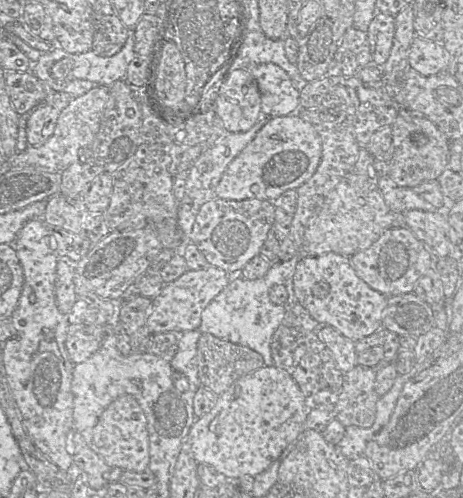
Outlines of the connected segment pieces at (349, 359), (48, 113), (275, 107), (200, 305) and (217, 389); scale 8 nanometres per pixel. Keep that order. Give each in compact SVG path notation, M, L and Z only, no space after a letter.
M327 324L320 325L320 336L333 353L334 359L343 373L350 371L357 365L358 353L353 340Z
M49 102L30 112L26 126L29 146L43 145L54 134L60 112Z
M264 63L253 66L250 73L258 84L264 116L296 114L300 108L300 91L282 68L274 63Z
M215 266L200 270L188 270L175 281L165 284L161 293L152 299L147 326L151 334L173 332L183 334L197 330L201 315L208 304L229 284L233 275Z
M202 333L197 343L197 367L201 386L221 395L242 376L264 367L264 358L247 346Z

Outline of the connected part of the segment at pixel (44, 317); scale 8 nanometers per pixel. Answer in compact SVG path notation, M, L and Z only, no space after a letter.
M42 218L34 219L27 222L24 227L20 230L17 239L15 241L15 250L19 258L20 264L23 268L24 284L21 296L18 301L18 305L11 315L12 319L12 335L3 343L3 366L10 385L13 397L22 415L22 422L25 430L29 437L35 444L35 446L52 462L54 462L60 469L67 472L72 481L74 482L77 477L80 476L78 469L72 459L72 435L75 430L73 421L73 394L71 392L71 381L74 363L70 360L67 349L66 349L66 337L67 330L70 325L68 316L61 313L57 307L55 297L55 284L56 284L56 267L59 260L58 254L50 248L50 231L43 221Z

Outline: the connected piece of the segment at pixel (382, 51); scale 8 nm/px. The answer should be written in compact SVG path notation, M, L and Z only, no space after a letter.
M376 12L368 28L372 64L384 66L389 58L395 34L395 16Z

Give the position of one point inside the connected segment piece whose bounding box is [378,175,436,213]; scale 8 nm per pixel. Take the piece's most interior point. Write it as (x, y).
(399, 199)

